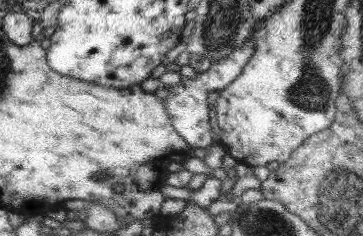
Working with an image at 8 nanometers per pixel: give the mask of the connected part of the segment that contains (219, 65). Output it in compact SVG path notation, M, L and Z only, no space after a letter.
M255 31L245 39L245 43L237 50L223 59L210 63L210 67L201 73L198 73L193 79L182 79L175 86L167 86L168 93L163 99L171 126L176 133L190 146L195 148L207 148L212 144L213 136L211 123L208 115L210 111L207 108L207 94L213 91L220 91L227 86L240 72L245 63L253 54L253 35Z

